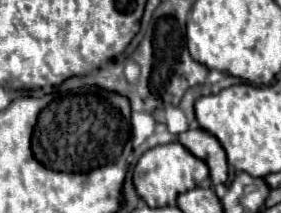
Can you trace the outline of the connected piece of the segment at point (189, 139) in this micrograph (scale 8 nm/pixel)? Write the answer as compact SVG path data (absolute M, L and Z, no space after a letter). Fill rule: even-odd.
M197 128L197 130L187 130L183 134L179 134L179 142L199 160L203 160L209 166L209 176L213 186L225 184L227 182L227 158L225 158L225 150L219 144L219 140Z

